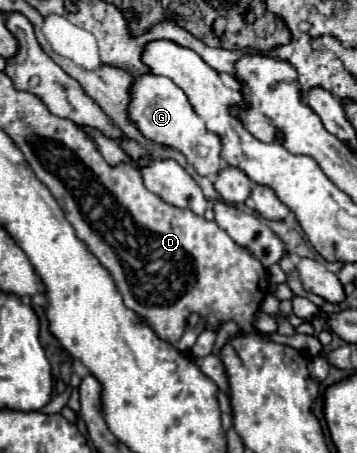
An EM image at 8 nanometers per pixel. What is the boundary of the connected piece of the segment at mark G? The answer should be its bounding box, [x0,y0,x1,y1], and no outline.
[129,73,223,177]

